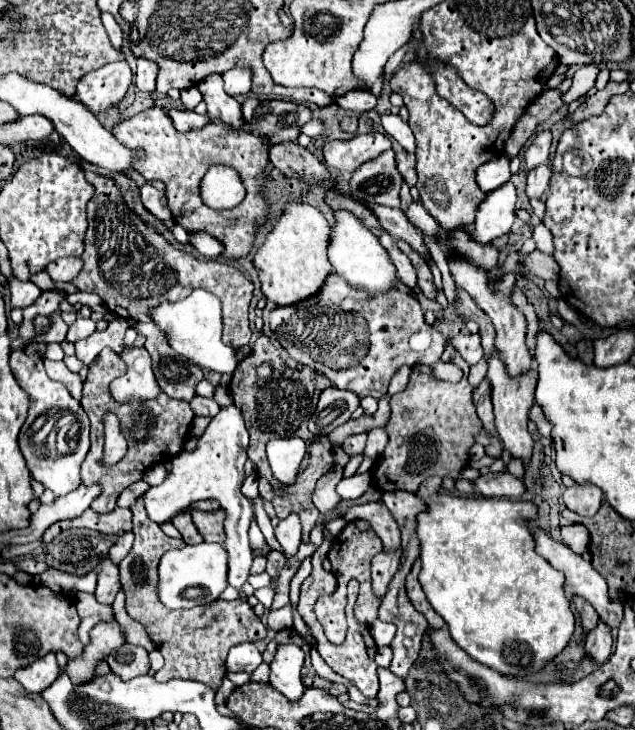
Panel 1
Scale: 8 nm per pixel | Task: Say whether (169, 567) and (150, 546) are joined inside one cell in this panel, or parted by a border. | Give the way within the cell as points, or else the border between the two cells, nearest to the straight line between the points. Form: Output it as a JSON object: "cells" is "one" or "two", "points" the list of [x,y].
{"cells":"two","points":[[186,544],[182,549],[174,548],[167,551],[161,557],[158,566],[159,599],[165,604],[167,609],[172,610],[187,610],[211,603]]}

